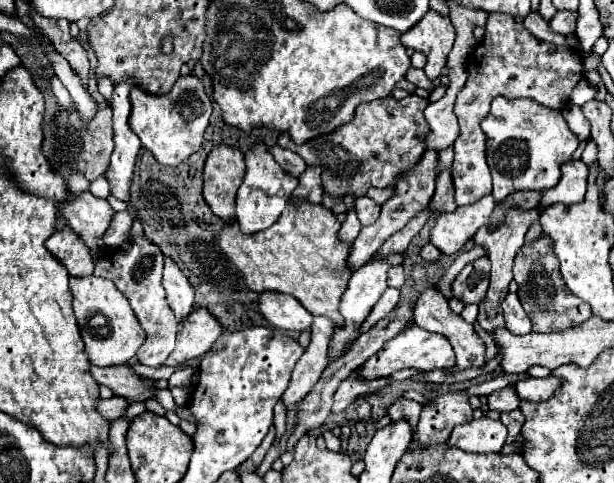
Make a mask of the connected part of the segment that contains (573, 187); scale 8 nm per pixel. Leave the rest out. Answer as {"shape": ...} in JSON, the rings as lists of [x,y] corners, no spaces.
{"shape":[[[569,160],[561,166],[561,180],[557,186],[541,192],[541,208],[561,202],[565,206],[577,204],[587,192],[587,166],[581,160]]]}

